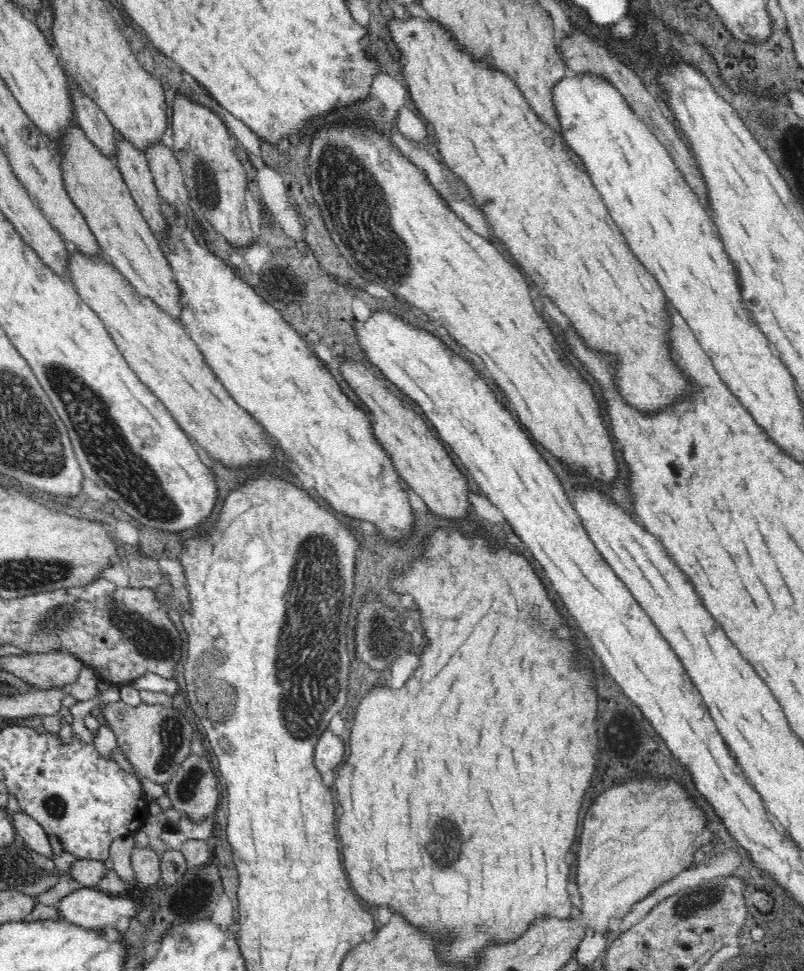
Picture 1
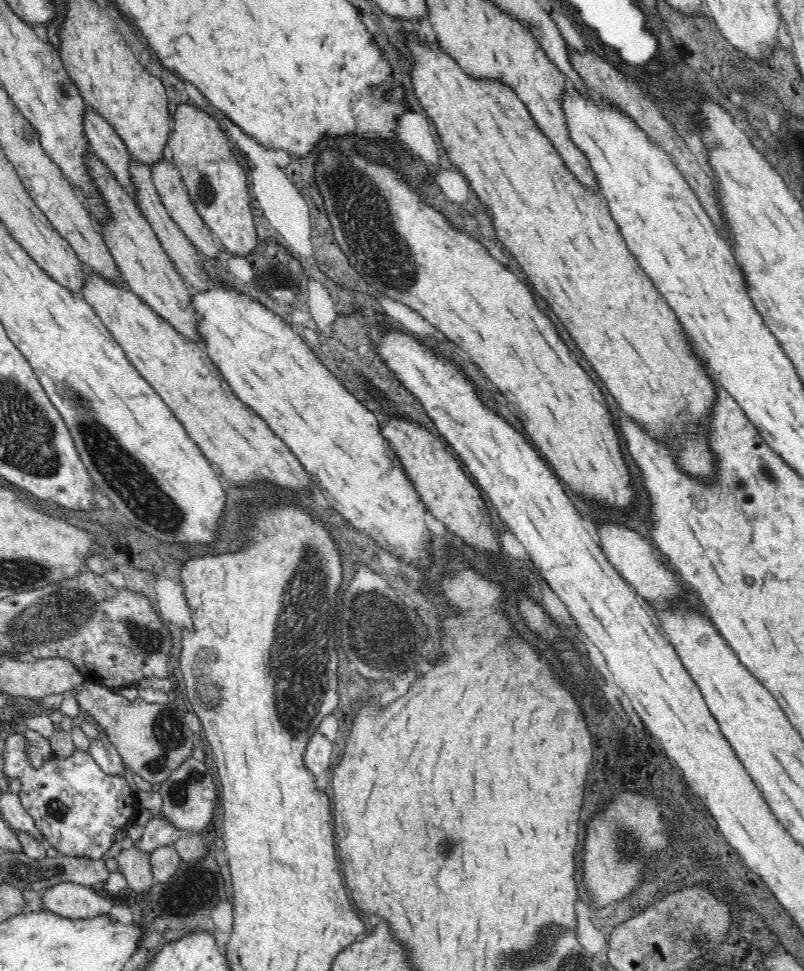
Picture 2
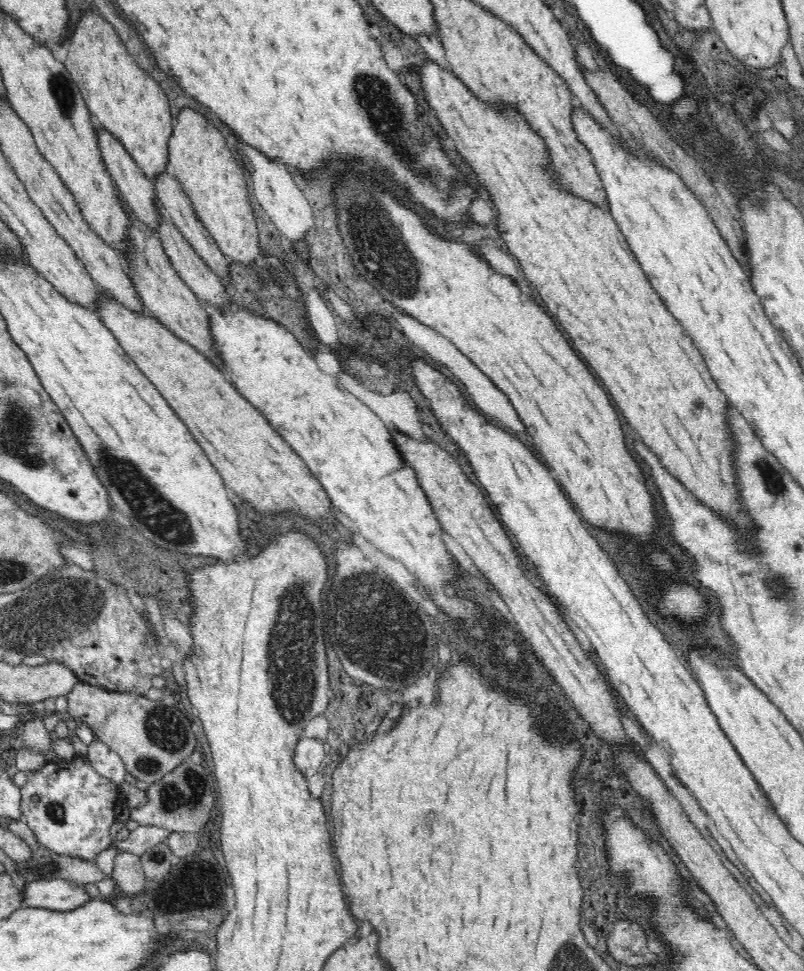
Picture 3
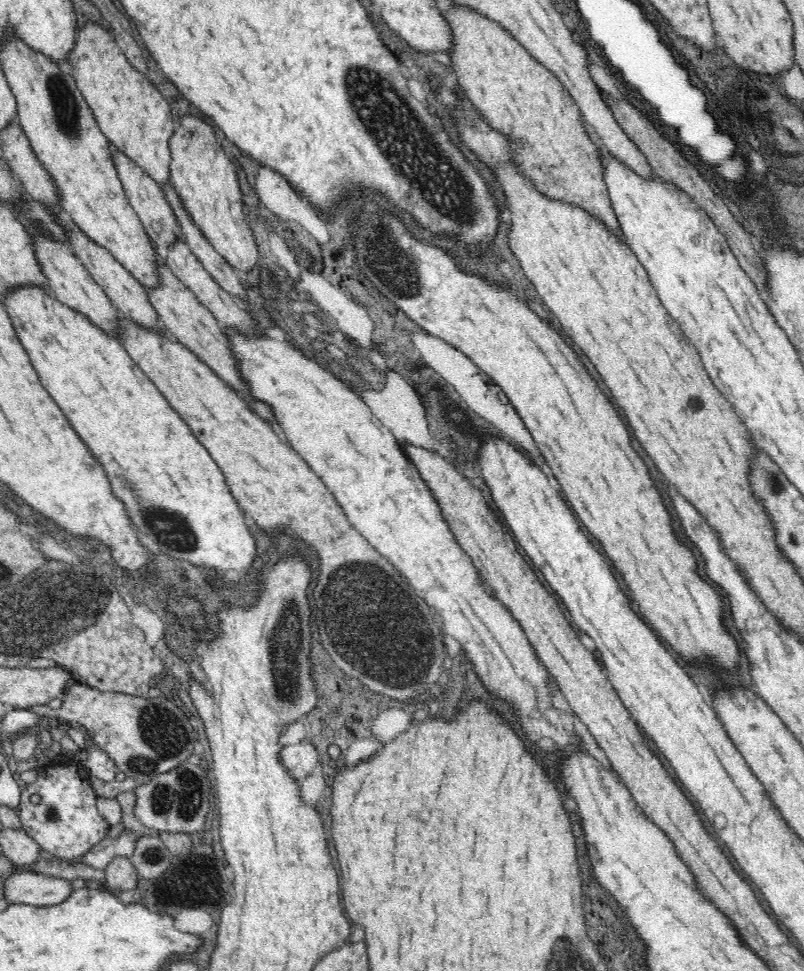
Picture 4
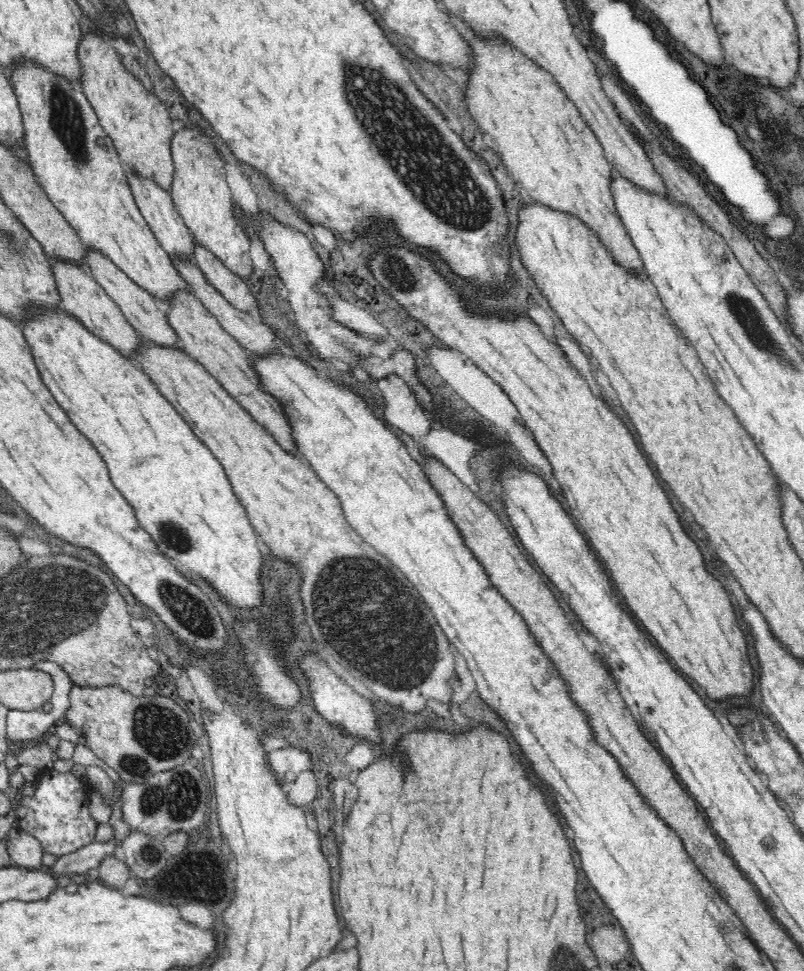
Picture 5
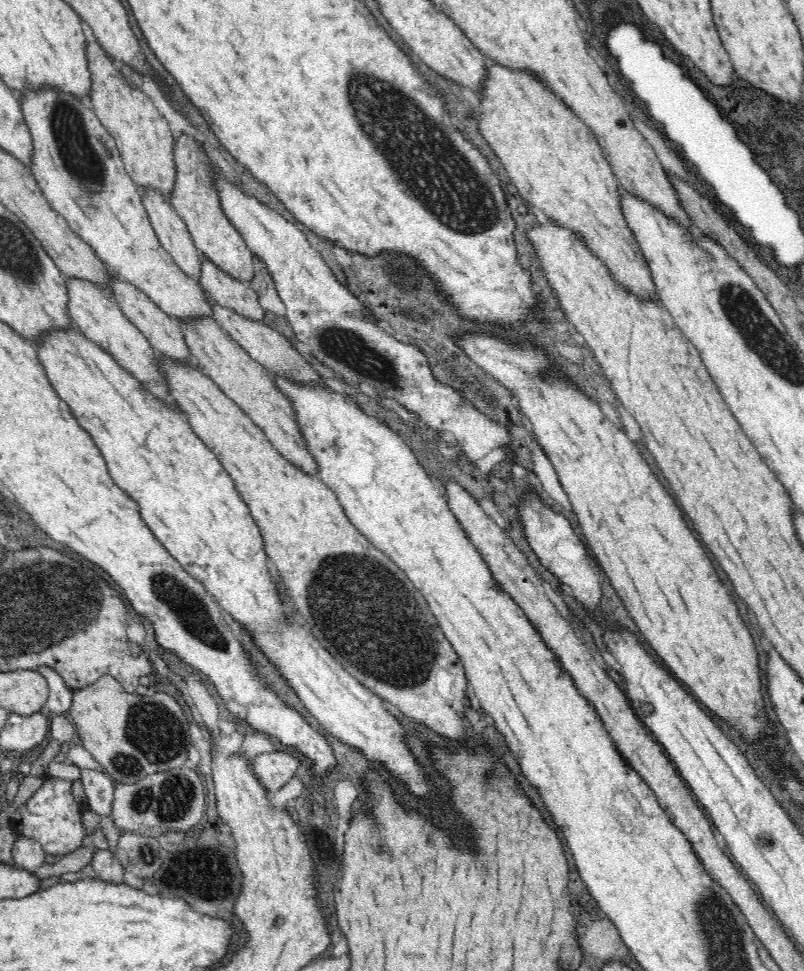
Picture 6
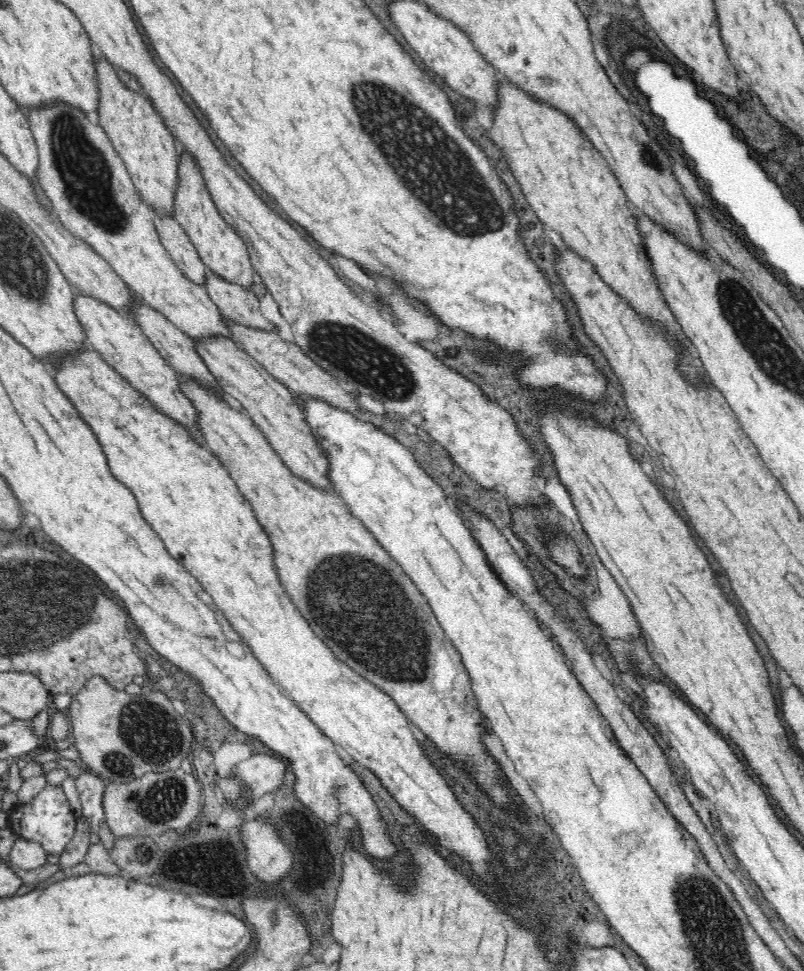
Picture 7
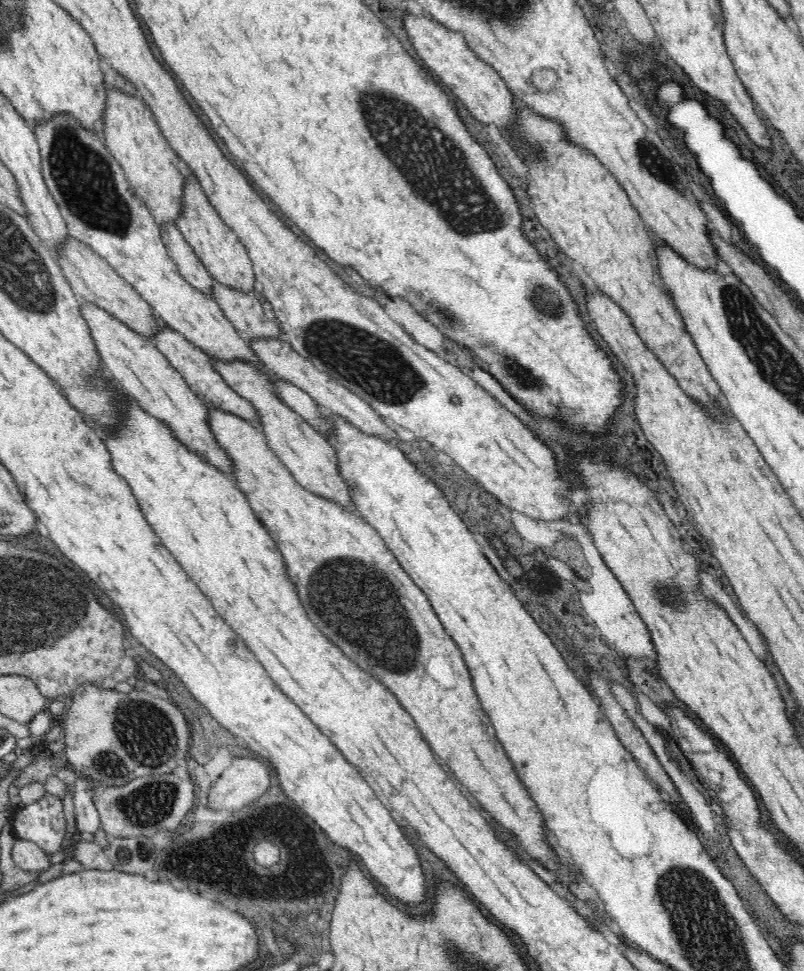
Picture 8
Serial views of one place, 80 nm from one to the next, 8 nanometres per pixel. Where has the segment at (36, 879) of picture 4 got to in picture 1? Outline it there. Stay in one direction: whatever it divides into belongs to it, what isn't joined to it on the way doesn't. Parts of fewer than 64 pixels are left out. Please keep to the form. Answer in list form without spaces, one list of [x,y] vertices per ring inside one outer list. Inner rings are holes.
[[[81,887],[56,904],[58,913],[70,923],[82,928],[106,928],[118,922],[122,916],[128,920],[138,912],[136,899],[120,898],[118,895],[98,891],[97,888]]]

